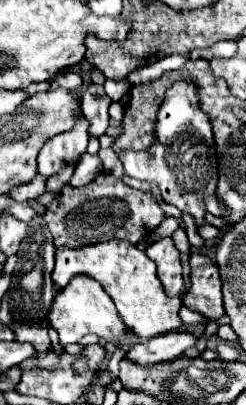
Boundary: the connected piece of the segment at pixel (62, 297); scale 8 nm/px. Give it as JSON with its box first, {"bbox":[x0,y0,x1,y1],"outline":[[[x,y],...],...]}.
{"bbox":[48,276,128,346],"outline":[[[74,276],[66,288],[56,292],[48,312],[48,322],[58,332],[62,346],[76,342],[76,334],[96,334],[106,342],[122,342],[128,334],[110,296],[102,288],[102,284],[90,276]]]}

